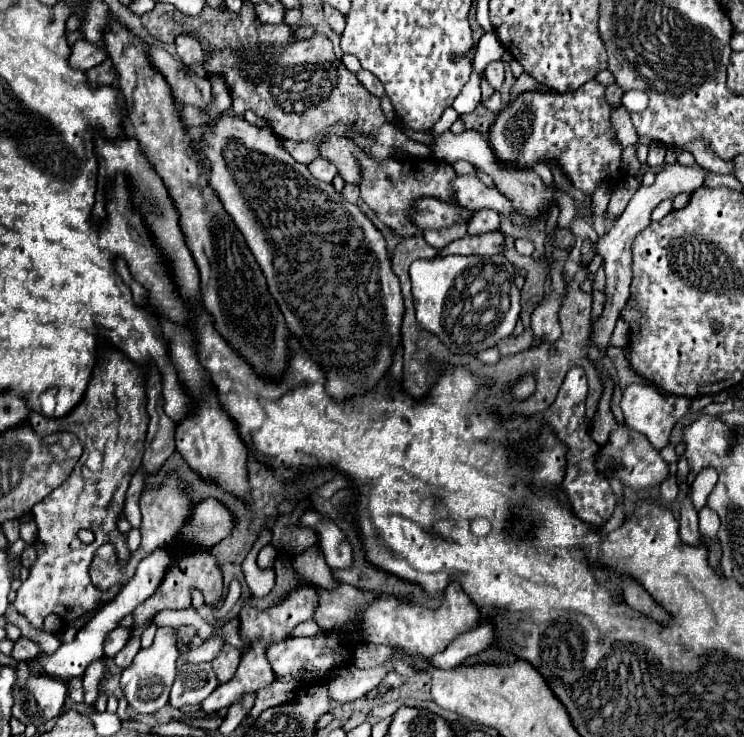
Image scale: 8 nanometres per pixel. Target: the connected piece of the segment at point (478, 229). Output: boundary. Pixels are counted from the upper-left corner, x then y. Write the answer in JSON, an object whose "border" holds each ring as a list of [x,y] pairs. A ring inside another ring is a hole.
{"border":[[[477,210],[469,220],[469,234],[485,234],[499,230],[499,214],[491,210]]]}

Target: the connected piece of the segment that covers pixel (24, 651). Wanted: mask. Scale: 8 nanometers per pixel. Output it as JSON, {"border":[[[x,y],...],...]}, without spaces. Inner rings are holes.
{"border":[[[19,636],[19,640],[13,642],[13,650],[11,650],[11,656],[15,660],[31,660],[35,658],[37,654],[41,652],[39,644],[27,636]]]}

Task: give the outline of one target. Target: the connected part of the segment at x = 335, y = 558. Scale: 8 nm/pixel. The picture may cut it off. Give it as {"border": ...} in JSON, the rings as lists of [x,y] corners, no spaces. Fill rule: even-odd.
{"border":[[[307,510],[301,518],[301,526],[313,528],[319,534],[319,546],[325,554],[325,562],[329,568],[349,568],[353,562],[351,546],[345,540],[343,532],[327,518],[317,514],[315,510]]]}

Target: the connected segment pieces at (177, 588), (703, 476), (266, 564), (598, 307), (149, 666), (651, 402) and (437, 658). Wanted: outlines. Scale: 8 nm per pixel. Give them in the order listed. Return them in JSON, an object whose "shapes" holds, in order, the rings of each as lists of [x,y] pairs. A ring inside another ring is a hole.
{"shapes":[[[[197,552],[197,554],[185,554],[181,556],[175,566],[167,572],[163,584],[157,588],[157,592],[147,598],[143,604],[139,604],[133,612],[135,616],[135,624],[133,624],[133,632],[137,632],[139,628],[145,626],[145,622],[149,622],[157,612],[165,610],[165,608],[173,608],[173,610],[181,610],[181,608],[189,608],[191,604],[191,586],[197,586],[199,590],[203,590],[205,602],[207,604],[217,604],[223,592],[223,580],[221,580],[221,570],[215,562],[215,558],[209,552]]],[[[713,466],[703,468],[703,472],[697,474],[697,478],[695,478],[695,482],[691,484],[691,490],[689,490],[689,496],[691,496],[697,510],[703,508],[703,504],[707,502],[707,496],[715,488],[715,484],[717,484],[717,470]]],[[[265,546],[265,548],[259,552],[259,556],[257,556],[257,566],[263,568],[263,570],[265,570],[265,568],[273,568],[275,556],[277,556],[275,548],[273,548],[273,546]]],[[[593,292],[593,314],[591,314],[591,322],[593,324],[601,316],[603,306],[605,306],[605,294],[603,292]]],[[[163,626],[163,628],[157,628],[153,644],[149,648],[141,648],[137,652],[137,656],[133,658],[133,664],[123,670],[121,690],[123,690],[123,696],[127,698],[129,706],[135,712],[155,714],[157,710],[161,710],[167,704],[169,690],[171,690],[171,684],[173,684],[175,672],[177,672],[177,656],[179,656],[179,650],[177,650],[175,628]]],[[[631,384],[623,392],[621,408],[625,414],[625,424],[631,430],[647,436],[647,440],[653,444],[655,450],[661,450],[669,442],[669,434],[671,434],[673,426],[689,412],[689,402],[691,402],[689,398],[667,394],[663,390],[657,390],[651,384]]],[[[481,624],[475,630],[469,630],[465,634],[461,634],[459,638],[455,638],[447,650],[427,658],[427,664],[433,668],[453,668],[455,664],[461,664],[467,656],[471,654],[479,654],[481,650],[485,650],[487,646],[491,646],[493,640],[493,628],[491,624]]]]}

